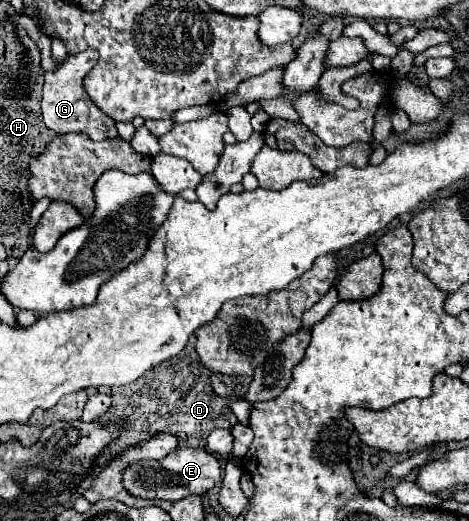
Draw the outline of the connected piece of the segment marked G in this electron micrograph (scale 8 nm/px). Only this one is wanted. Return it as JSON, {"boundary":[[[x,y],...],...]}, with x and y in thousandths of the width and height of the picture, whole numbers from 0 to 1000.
{"boundary":[[[188,92],[171,104],[145,107],[124,134],[94,142],[90,230],[107,250],[115,250],[124,257],[179,253],[179,257],[188,257],[192,269],[226,269],[226,265],[247,261],[247,234],[239,226],[222,223],[222,215],[213,215],[213,207],[205,207],[205,200],[196,200],[196,192],[188,188],[183,169],[179,169],[179,142],[188,142],[200,131],[205,115],[209,115],[209,100]]]}

